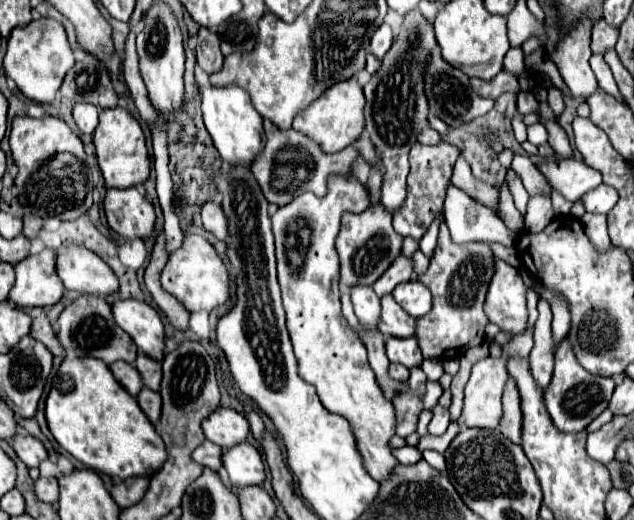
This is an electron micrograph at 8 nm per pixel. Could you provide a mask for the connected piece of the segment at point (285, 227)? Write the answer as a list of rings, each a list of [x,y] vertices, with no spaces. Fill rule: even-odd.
[[[330,176],[328,180],[328,194],[324,198],[306,192],[294,202],[278,208],[272,216],[278,282],[282,288],[286,326],[298,358],[300,378],[316,386],[326,410],[340,414],[350,422],[364,468],[376,482],[380,482],[386,480],[398,464],[388,446],[396,426],[394,406],[384,398],[376,384],[374,372],[368,366],[366,346],[358,338],[358,332],[350,328],[342,316],[340,292],[332,290],[332,280],[338,280],[338,254],[334,240],[340,232],[342,214],[364,212],[370,202],[366,188],[354,176]]]

